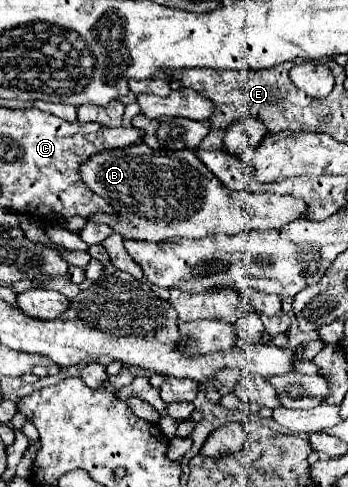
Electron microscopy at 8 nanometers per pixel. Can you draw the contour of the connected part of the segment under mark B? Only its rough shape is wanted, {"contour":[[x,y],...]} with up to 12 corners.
{"contour":[[194,149],[90,155],[126,239],[278,229],[306,203],[224,187]]}

